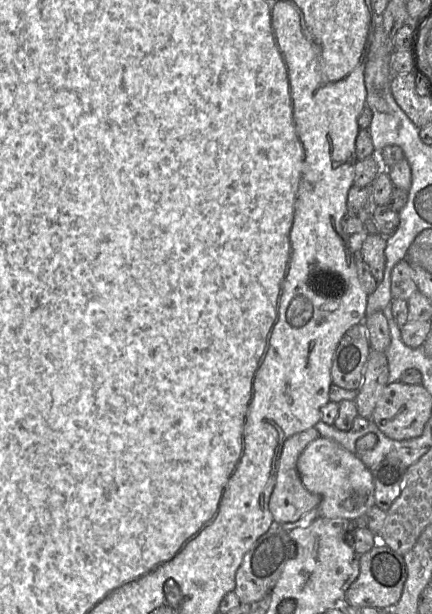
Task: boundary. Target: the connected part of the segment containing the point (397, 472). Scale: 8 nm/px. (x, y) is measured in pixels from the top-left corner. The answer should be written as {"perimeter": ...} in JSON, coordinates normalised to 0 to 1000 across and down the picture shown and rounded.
{"perimeter":[[[889,748],[870,761],[856,762],[866,783],[868,822],[880,829],[896,832],[924,808],[938,782],[940,764],[942,761],[921,748]]]}

